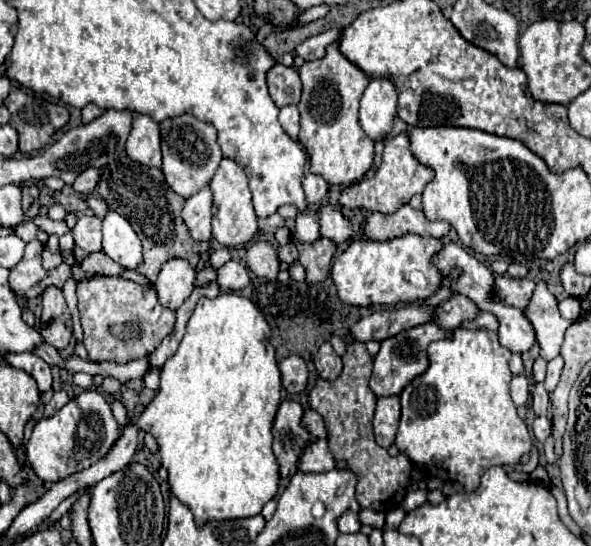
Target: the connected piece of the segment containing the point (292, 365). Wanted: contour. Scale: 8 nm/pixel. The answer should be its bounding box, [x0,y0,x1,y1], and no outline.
[280,356,308,394]

